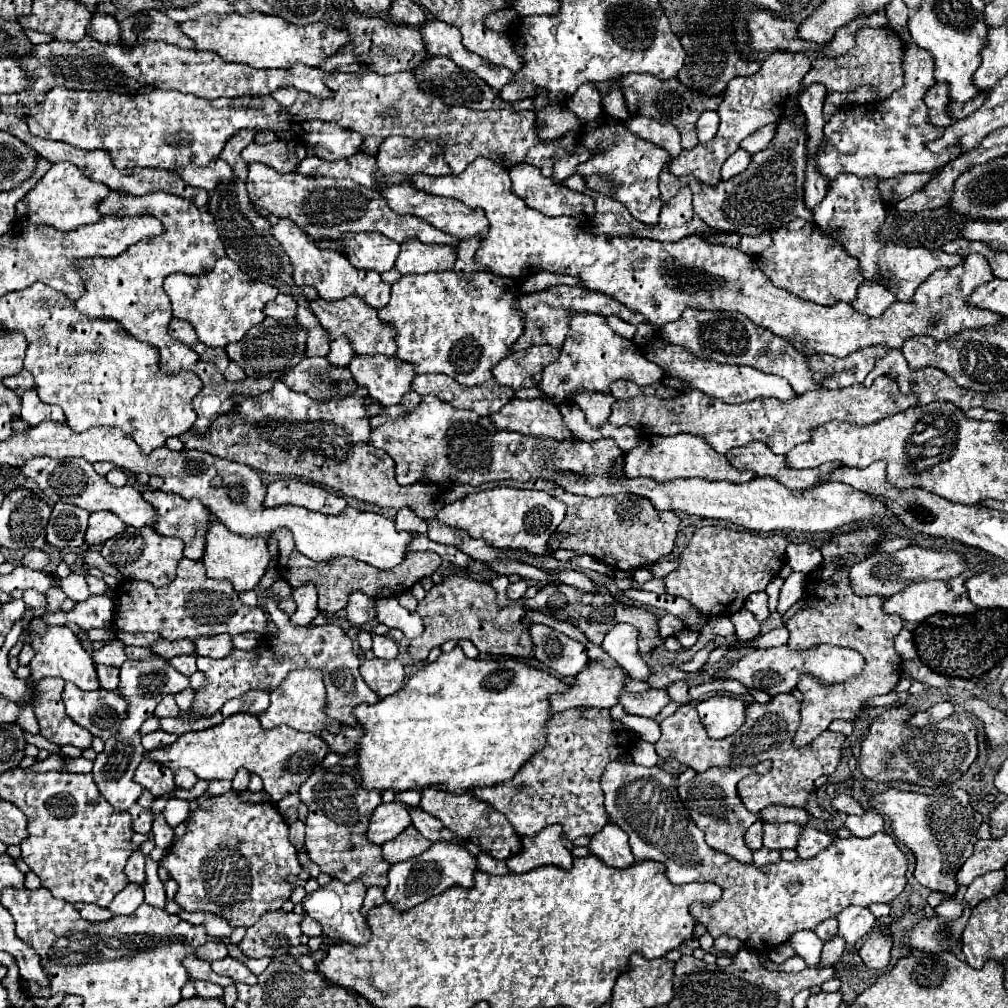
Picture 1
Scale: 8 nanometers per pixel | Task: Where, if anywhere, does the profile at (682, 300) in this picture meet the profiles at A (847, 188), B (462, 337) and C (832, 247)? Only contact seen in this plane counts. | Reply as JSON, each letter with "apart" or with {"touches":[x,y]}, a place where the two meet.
{"A":{"touches":[928,278]},"B":{"touches":[503,276]},"C":{"touches":[793,293]}}

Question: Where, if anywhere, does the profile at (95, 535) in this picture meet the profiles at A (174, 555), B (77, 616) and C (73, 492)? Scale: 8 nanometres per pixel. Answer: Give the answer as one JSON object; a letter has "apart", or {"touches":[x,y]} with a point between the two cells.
{"A":{"touches":[115,535]},"B":"apart","C":{"touches":[112,513]}}

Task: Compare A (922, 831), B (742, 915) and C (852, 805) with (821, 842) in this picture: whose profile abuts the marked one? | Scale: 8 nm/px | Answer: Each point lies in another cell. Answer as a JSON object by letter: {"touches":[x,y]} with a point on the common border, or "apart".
{"A":"apart","B":{"touches":[820,851]},"C":"apart"}

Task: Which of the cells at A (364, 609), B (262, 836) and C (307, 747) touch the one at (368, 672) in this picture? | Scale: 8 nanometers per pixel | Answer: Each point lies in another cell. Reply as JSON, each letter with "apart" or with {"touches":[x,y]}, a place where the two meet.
{"A":"apart","B":"apart","C":"apart"}

